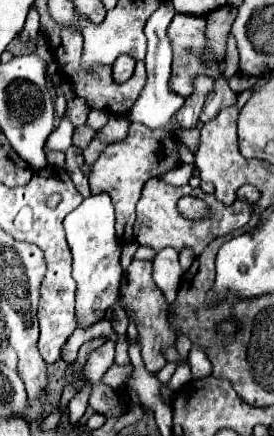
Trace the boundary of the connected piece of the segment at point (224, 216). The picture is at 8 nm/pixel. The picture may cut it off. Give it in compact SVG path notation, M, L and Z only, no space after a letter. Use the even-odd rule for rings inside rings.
M151 178L141 192L141 200L137 202L137 220L135 220L135 240L141 246L151 246L155 252L171 246L175 250L181 250L185 246L189 246L195 254L201 254L203 248L215 240L217 236L229 234L237 228L241 228L243 224L247 224L247 220L251 218L251 204L243 202L243 200L235 200L233 206L223 206L221 202L217 202L213 196L205 194L201 188L191 188L181 186L175 188L167 182L163 182L161 178ZM183 196L197 196L201 200L207 202L209 210L211 210L211 218L209 220L189 220L183 218L183 214L179 214L177 210L177 200Z

